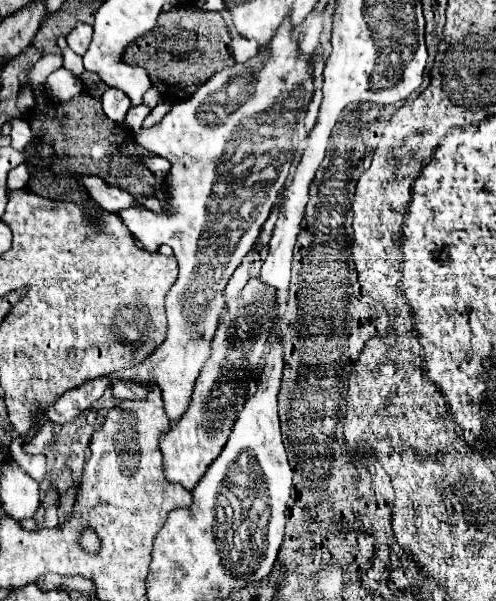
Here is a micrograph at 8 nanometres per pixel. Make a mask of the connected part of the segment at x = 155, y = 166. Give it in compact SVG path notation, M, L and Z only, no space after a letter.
M143 156L143 158L141 158L141 164L143 164L147 170L151 170L155 176L167 174L167 168L171 166L171 164L167 164L167 160L163 160L163 158L153 158L153 156Z

